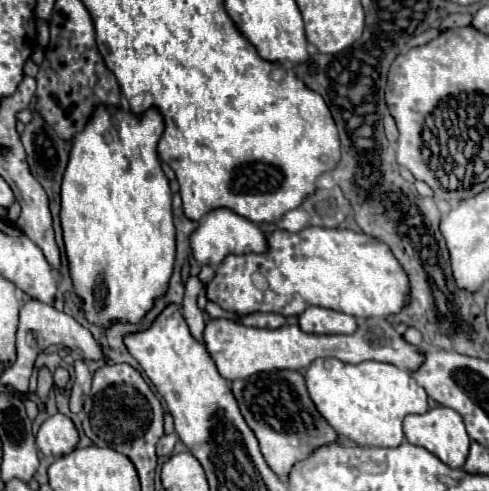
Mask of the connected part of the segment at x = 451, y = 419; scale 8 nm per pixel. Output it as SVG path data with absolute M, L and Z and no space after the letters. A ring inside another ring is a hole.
M434 407L422 415L406 415L404 419L404 435L408 439L408 443L412 445L420 445L424 449L428 449L430 453L434 453L442 463L446 463L452 469L460 469L468 457L468 449L470 449L470 437L464 429L464 421L462 417L448 407Z

